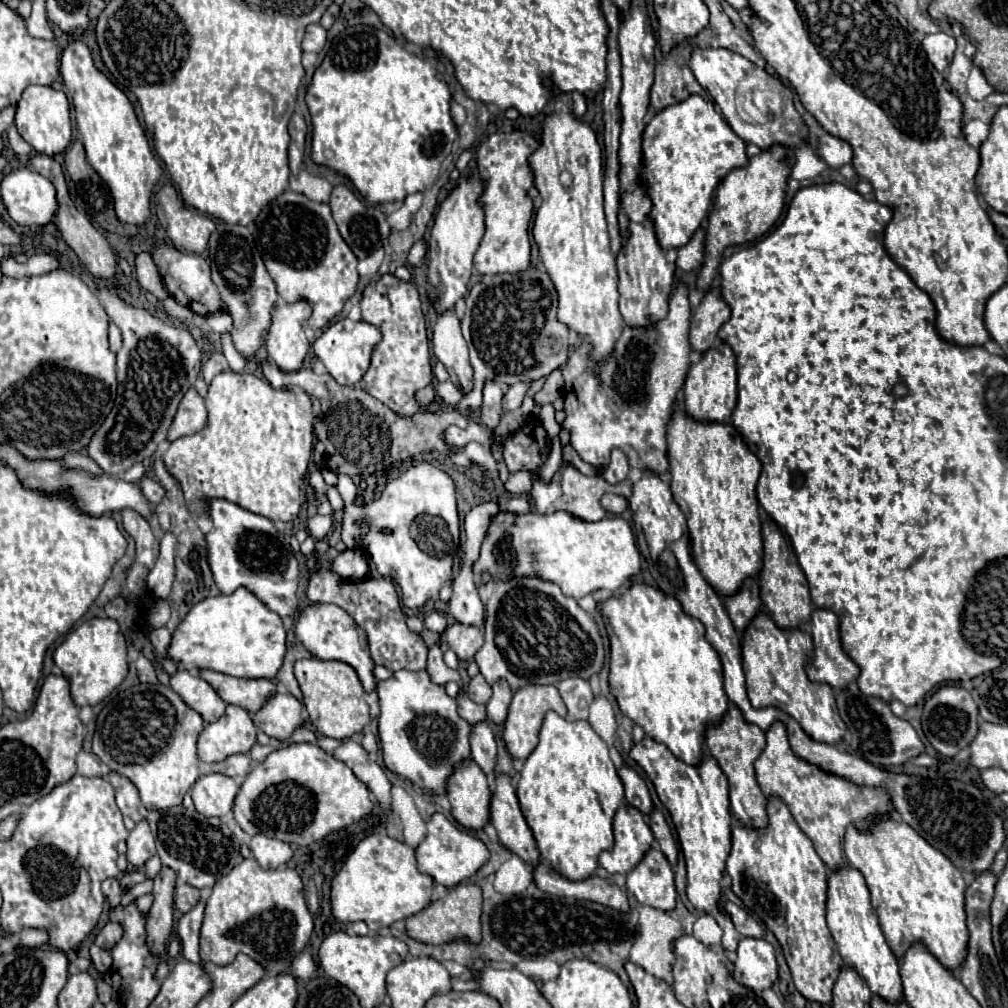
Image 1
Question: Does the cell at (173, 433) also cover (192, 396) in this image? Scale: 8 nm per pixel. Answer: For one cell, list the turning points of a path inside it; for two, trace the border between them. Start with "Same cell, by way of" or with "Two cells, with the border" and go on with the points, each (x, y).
Same cell, by way of (194, 422)

